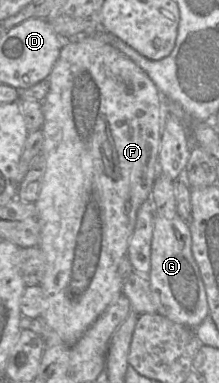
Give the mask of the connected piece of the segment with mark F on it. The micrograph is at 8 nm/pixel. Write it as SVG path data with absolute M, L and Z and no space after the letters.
M88 35L70 40L70 42L63 40L60 56L48 76L50 82L49 91L41 101L44 116L44 122L41 127L43 133L41 153L46 160L46 170L39 196L34 202L39 213L41 226L38 246L46 258L46 268L41 283L39 284L43 292L40 319L67 345L75 344L116 297L122 293L123 280L118 274L119 264L122 258L127 256L128 245L135 227L137 212L143 202L151 196L155 178L159 173L158 156L161 133L165 118L168 115L168 99L163 99L155 83L128 56L98 36Z

